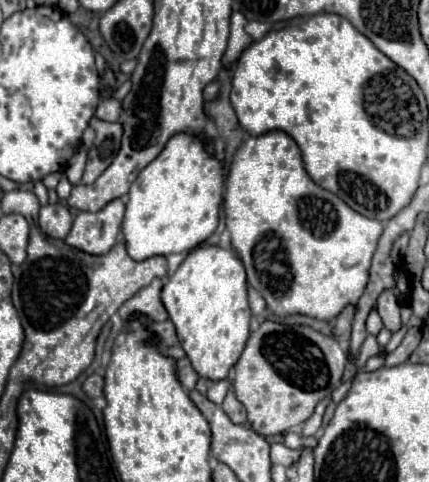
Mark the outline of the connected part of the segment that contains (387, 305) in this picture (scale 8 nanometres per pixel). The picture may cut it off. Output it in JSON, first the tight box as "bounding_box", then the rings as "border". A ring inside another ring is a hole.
{"bounding_box":[377,290,401,332],"border":[[[383,290],[377,298],[377,312],[385,324],[385,328],[389,328],[391,332],[401,328],[401,316],[399,316],[399,298],[395,294],[395,290]]]}

